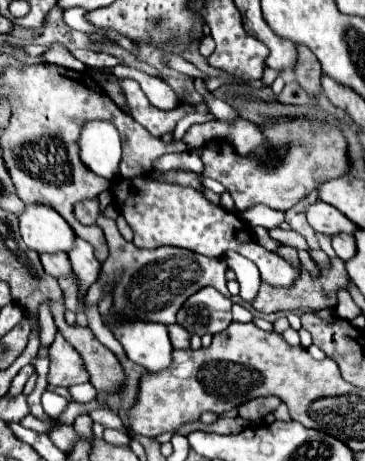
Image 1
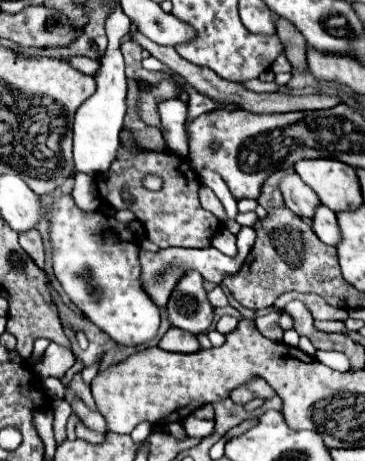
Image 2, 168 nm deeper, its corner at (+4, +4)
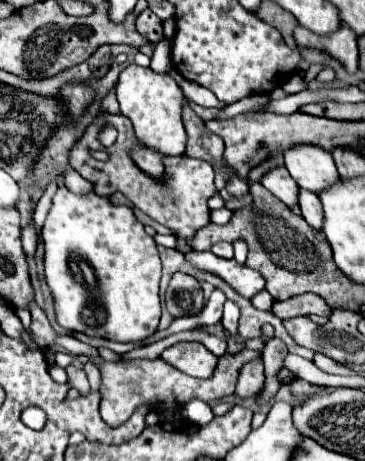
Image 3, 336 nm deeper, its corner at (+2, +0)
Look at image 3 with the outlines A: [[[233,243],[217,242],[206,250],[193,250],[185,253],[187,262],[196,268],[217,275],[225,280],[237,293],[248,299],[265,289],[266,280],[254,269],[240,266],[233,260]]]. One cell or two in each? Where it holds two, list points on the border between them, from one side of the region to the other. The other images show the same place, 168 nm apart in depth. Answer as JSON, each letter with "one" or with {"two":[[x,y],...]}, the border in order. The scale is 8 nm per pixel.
{"A":{"two":[[207,250],[215,255],[232,259]]}}

